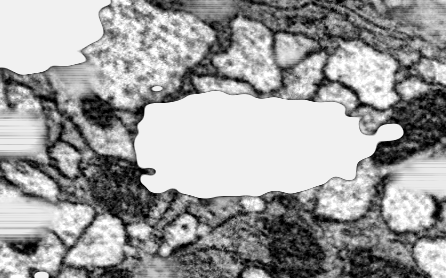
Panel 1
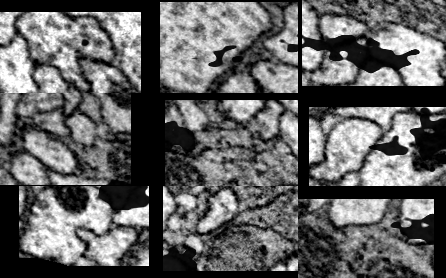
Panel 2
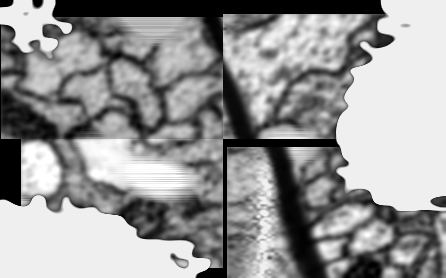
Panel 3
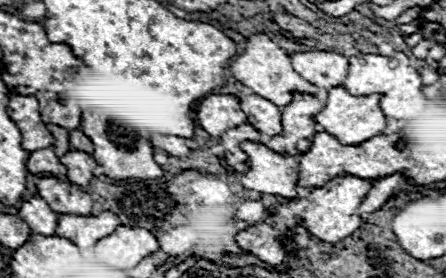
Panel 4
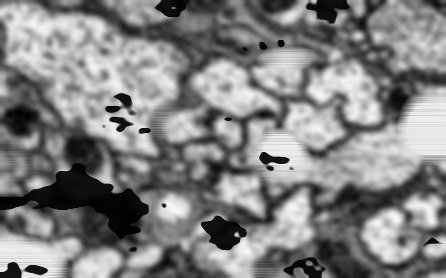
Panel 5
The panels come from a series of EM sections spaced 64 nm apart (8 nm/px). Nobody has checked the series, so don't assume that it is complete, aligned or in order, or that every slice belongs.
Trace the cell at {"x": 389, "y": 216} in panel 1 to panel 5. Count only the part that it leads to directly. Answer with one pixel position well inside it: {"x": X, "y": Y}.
{"x": 384, "y": 234}

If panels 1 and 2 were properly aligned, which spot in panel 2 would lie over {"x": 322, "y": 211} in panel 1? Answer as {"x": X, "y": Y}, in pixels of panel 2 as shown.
{"x": 337, "y": 209}

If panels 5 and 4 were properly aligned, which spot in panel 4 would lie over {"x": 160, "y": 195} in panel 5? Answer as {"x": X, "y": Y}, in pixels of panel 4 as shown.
{"x": 201, "y": 181}

